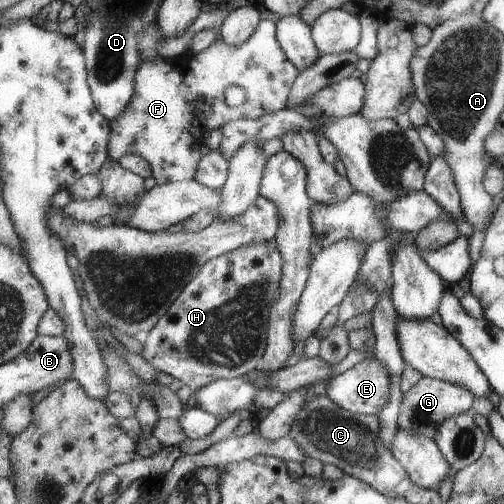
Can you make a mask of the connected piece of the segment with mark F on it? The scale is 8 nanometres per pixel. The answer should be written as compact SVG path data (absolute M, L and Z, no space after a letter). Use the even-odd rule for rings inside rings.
M263 20L255 34L243 45L229 45L219 38L210 48L197 55L185 52L172 60L158 57L156 60L143 61L137 72L134 98L120 119L112 123L110 159L120 161L127 154L143 156L151 162L154 169L152 176L158 185L196 179L201 161L197 144L201 144L201 140L205 142L203 136L209 134L209 128L201 122L211 116L207 124L211 124L211 129L221 129L226 123L240 117L259 119L281 111L286 108L291 90L300 74L283 51L278 40L278 24L273 20ZM230 89L242 93L244 99L241 106L227 102L227 90Z

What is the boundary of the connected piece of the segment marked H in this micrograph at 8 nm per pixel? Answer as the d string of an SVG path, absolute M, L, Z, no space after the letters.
M275 240L255 242L212 259L148 333L142 358L156 372L181 380L193 391L220 379L233 379L255 372L266 354L267 328L271 321L271 308L278 300L282 269L282 254L276 248Z

